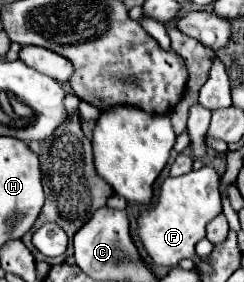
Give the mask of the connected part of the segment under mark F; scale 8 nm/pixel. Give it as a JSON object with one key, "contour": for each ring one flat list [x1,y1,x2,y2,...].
{"contour":[[211,166,191,170,189,174,167,178,159,188,159,200,151,210,143,210,137,218,137,234,153,264,177,266,179,260,195,260,195,244,205,238,205,226,221,212,219,174]]}

